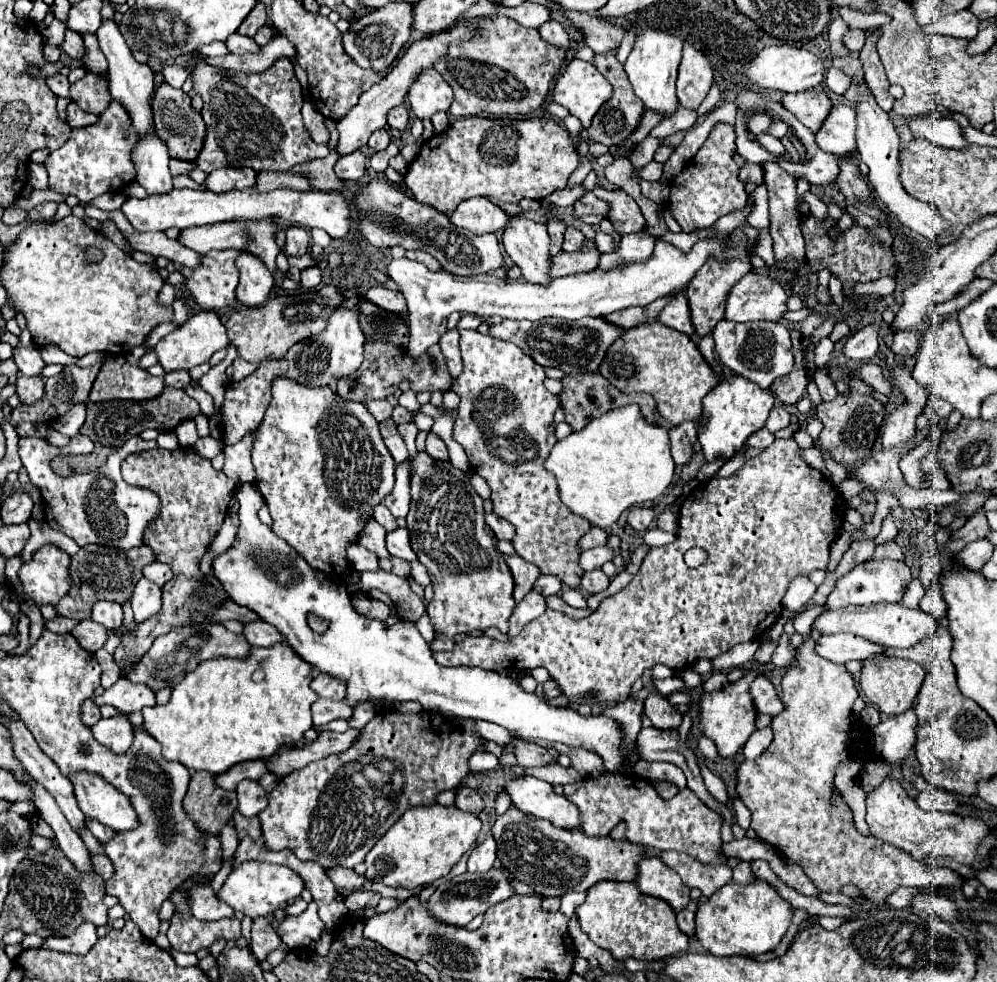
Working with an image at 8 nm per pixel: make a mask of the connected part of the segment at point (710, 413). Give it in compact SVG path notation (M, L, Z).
M741 375L723 377L719 385L715 385L711 393L707 393L703 399L703 421L699 429L699 443L705 453L705 459L707 461L713 461L715 457L731 459L733 453L745 445L749 433L755 433L765 425L769 411L773 409L773 401L775 397L771 391L753 385L753 381Z

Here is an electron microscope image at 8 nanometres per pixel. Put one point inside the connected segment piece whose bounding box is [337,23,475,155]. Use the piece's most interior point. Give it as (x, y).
(368, 115)

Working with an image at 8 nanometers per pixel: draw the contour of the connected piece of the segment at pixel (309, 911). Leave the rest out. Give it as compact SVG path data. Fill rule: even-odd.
M311 901L301 915L285 917L279 923L277 933L287 947L295 949L295 947L313 947L315 941L321 937L323 929L325 923L317 915L317 903Z

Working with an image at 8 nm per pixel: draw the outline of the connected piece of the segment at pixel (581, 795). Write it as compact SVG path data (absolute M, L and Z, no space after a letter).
M599 773L597 777L585 779L575 793L567 795L567 799L577 805L581 813L581 825L577 825L577 829L589 837L605 837L615 829L615 825L623 821L625 839L631 843L641 843L659 851L685 851L693 859L699 859L703 865L723 865L727 861L721 851L719 837L721 815L701 803L689 789L683 789L673 799L665 801L657 795L647 779L635 773Z

